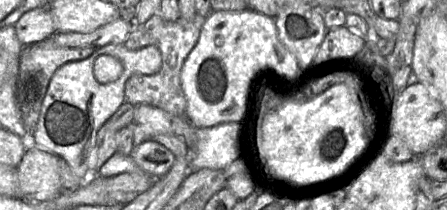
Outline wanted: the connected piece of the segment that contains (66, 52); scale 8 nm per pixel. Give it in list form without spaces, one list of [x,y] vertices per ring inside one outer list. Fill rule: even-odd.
[[[41,41],[23,46],[19,57],[19,70],[16,81],[16,100],[22,122],[30,135],[38,122],[41,106],[49,82],[55,71],[65,63],[88,58],[97,47],[58,47],[50,41]]]

